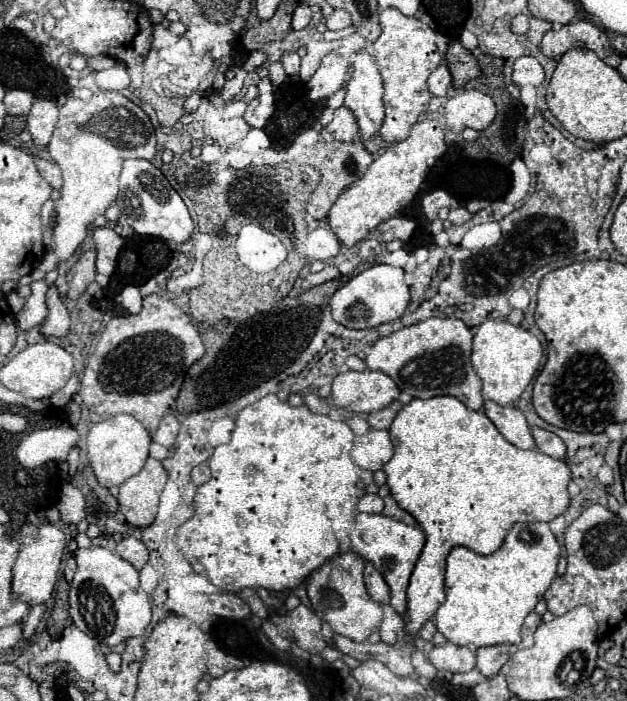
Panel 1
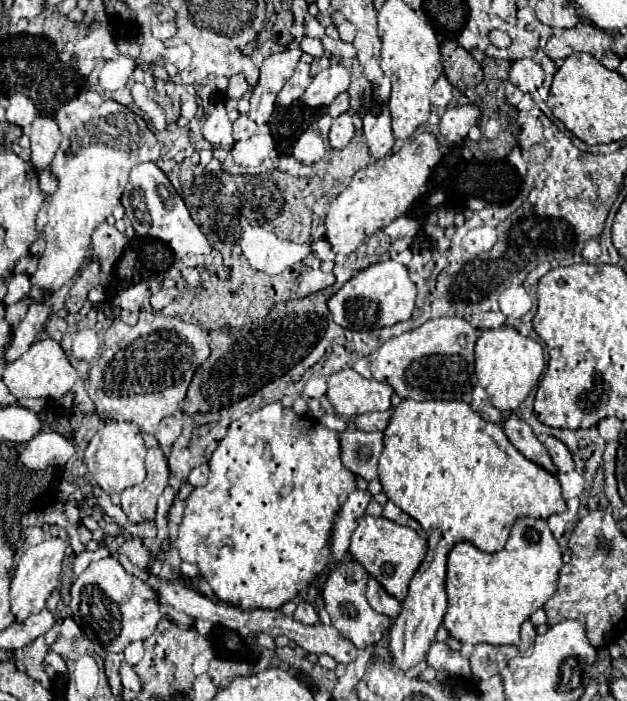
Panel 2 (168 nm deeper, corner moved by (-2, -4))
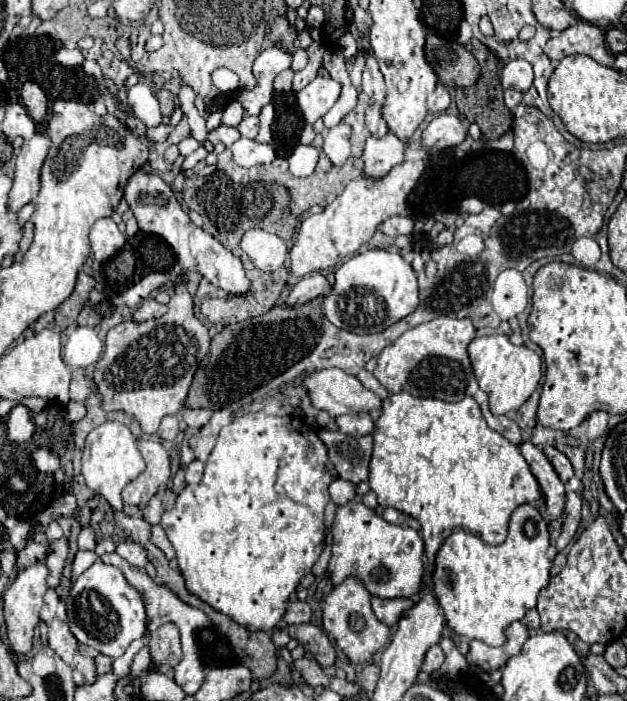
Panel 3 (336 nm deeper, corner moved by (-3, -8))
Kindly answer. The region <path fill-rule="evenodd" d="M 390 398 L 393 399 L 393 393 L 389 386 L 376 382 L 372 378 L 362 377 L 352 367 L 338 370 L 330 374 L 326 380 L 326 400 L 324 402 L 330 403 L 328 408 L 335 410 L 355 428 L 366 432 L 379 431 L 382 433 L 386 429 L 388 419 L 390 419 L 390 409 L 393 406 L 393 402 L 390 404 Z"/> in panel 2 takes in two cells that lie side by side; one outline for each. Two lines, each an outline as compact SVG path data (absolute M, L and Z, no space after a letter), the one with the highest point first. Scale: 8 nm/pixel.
M352 367L338 370L326 380L324 402L348 421L366 412L389 411L393 406L390 398L393 399L393 393L389 386L362 377Z
M375 411L366 412L355 416L354 419L349 421L349 424L354 425L355 428L364 430L366 432L379 431L382 433L388 425L388 419L390 419L391 411Z

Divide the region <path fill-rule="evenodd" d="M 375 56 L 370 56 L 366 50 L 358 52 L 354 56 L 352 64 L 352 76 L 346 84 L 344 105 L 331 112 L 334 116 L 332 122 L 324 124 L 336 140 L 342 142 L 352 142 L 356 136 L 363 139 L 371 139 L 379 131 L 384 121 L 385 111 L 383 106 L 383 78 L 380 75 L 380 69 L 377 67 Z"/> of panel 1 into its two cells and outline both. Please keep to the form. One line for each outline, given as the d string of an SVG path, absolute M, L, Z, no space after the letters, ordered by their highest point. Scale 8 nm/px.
M366 50L354 56L343 105L356 115L360 138L366 140L376 135L385 116L383 78L374 57Z
M340 106L331 112L334 116L332 122L326 122L324 124L336 140L341 140L342 142L352 142L356 136L359 136L359 127L356 119L356 115L353 115L352 110L346 106Z

